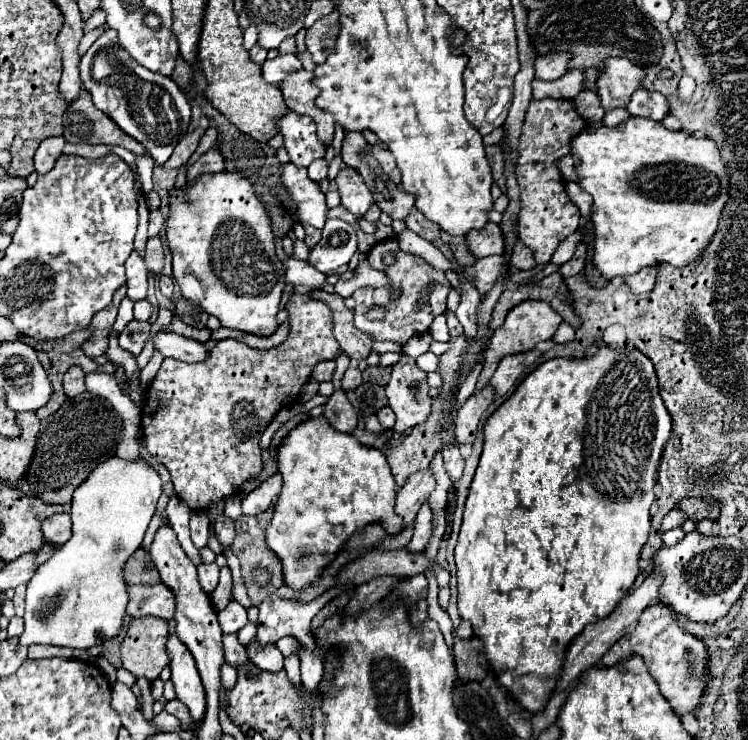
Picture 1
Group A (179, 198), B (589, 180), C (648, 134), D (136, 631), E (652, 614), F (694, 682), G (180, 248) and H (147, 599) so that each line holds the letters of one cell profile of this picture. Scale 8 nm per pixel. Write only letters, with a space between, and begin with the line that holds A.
A G
B C
D
E F
H

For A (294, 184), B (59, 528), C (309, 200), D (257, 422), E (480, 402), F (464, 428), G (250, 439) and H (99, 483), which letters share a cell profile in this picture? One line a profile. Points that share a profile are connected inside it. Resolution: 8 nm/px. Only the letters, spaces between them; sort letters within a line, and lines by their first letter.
A C
B
D G
E F
H

